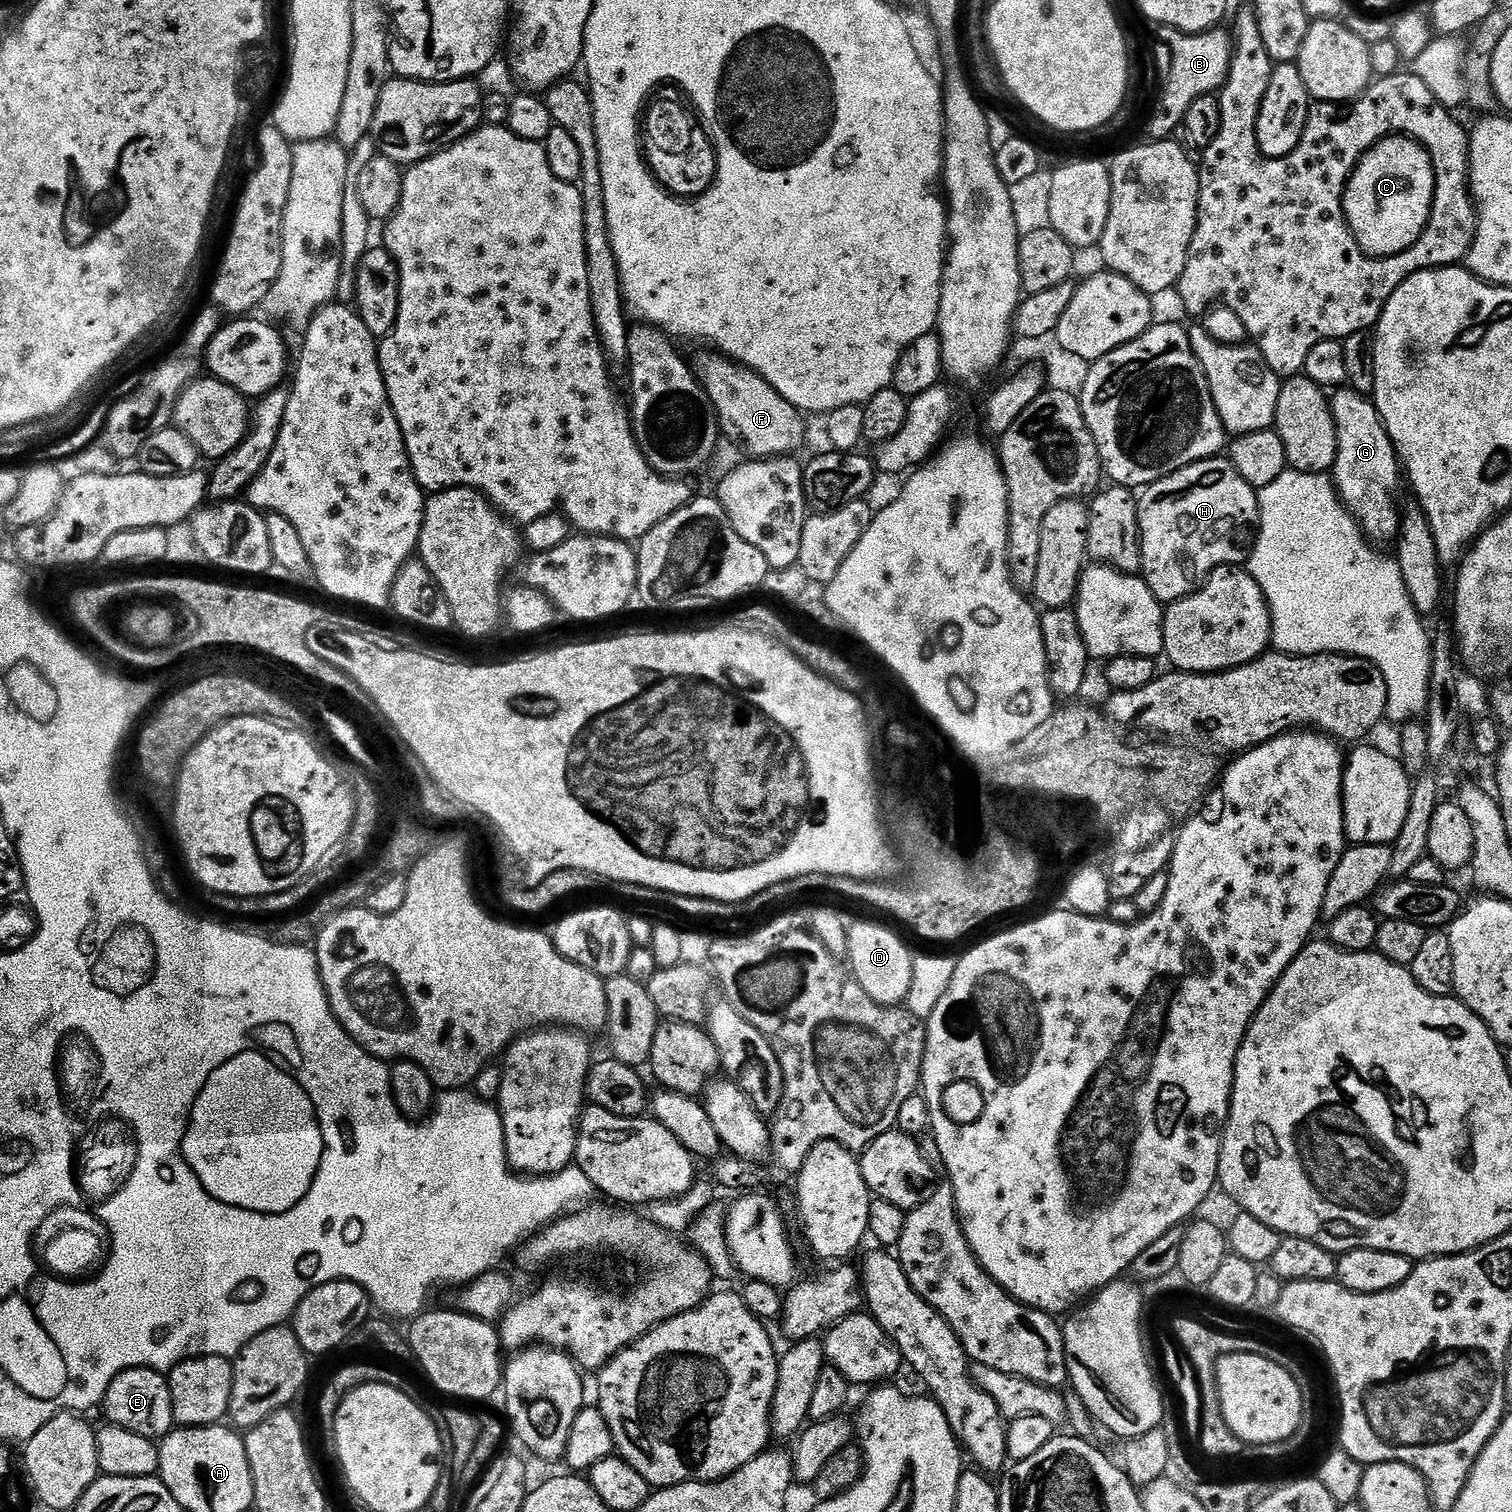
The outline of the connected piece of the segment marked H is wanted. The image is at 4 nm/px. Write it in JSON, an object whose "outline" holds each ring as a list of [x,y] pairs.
{"outline":[[[1228,458],[1199,460],[1139,493],[1140,563],[1150,590],[1162,602],[1191,596],[1217,568],[1244,566],[1256,549],[1260,498]]]}

